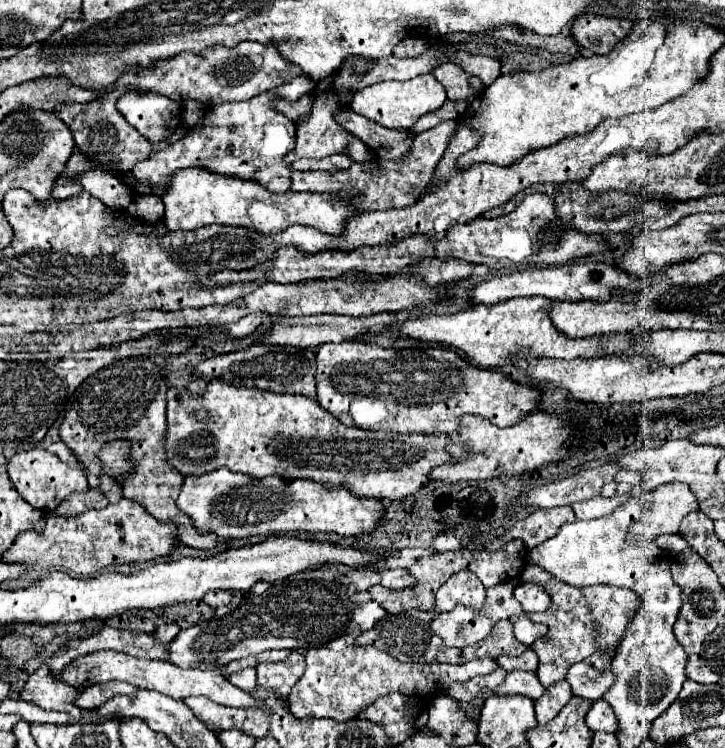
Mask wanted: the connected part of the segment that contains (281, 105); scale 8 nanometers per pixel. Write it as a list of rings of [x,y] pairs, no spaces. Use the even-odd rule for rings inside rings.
[[[306,93],[304,97],[300,97],[300,99],[294,101],[294,103],[290,103],[290,101],[286,101],[286,99],[274,99],[272,107],[274,107],[278,113],[286,115],[290,121],[300,123],[302,119],[306,119],[306,117],[310,115],[310,109],[312,109],[312,95]]]

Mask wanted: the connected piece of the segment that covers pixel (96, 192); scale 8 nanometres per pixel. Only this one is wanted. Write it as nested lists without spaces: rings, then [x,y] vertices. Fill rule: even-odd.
[[[90,171],[90,173],[80,175],[78,183],[84,187],[84,191],[100,199],[110,209],[126,209],[134,201],[130,187],[124,187],[124,183],[120,183],[110,173]]]

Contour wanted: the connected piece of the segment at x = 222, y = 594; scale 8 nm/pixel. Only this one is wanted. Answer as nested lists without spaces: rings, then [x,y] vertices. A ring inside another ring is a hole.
[[[210,591],[210,593],[204,597],[204,601],[206,601],[210,607],[218,609],[218,607],[222,607],[222,605],[230,605],[232,595],[230,595],[228,591]]]

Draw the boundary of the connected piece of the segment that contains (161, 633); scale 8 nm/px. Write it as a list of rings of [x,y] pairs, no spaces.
[[[170,623],[170,625],[162,625],[162,627],[158,627],[158,629],[154,631],[154,637],[158,639],[158,643],[166,645],[166,643],[170,643],[170,641],[176,637],[176,633],[178,633],[178,625]]]

